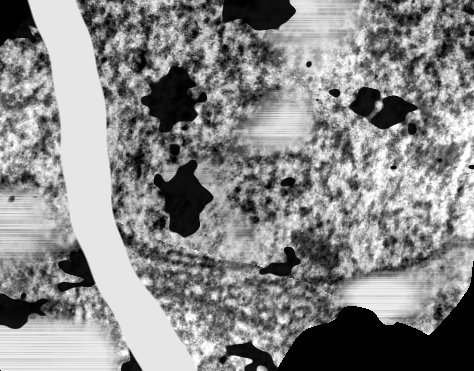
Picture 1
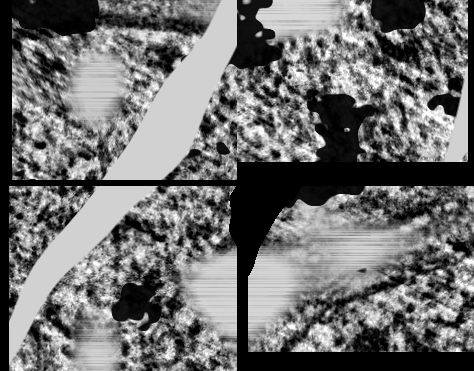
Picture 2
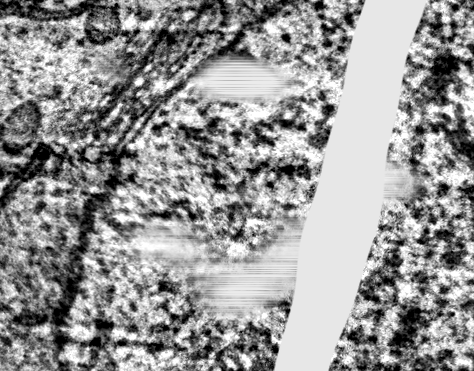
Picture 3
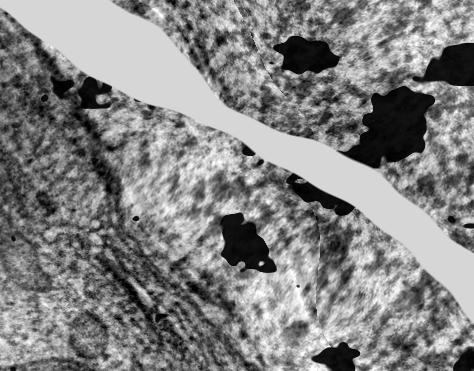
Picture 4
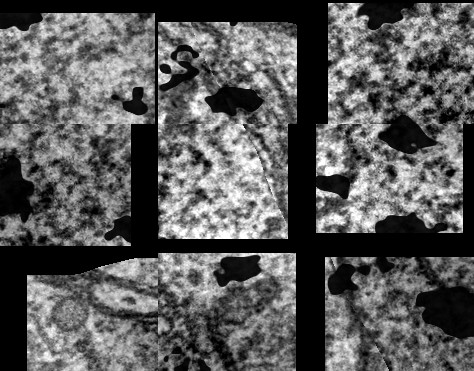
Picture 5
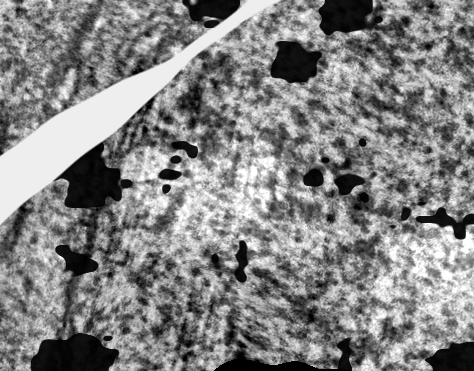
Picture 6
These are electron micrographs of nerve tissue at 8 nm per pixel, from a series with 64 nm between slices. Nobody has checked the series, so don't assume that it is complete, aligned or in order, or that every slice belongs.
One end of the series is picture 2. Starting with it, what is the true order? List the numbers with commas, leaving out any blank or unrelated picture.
2, 6, 5, 3, 1, 4

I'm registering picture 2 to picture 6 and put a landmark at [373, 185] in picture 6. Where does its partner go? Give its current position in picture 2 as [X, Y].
[447, 120]

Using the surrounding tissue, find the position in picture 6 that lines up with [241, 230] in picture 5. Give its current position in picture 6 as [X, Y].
[142, 235]

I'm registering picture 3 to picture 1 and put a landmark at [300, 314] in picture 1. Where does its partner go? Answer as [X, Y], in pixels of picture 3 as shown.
[200, 10]

